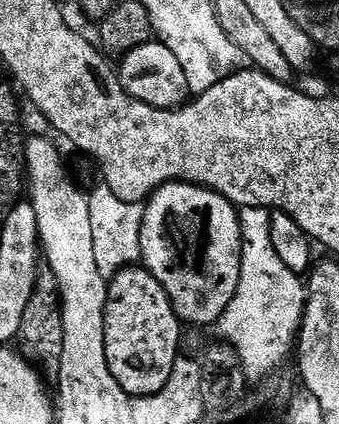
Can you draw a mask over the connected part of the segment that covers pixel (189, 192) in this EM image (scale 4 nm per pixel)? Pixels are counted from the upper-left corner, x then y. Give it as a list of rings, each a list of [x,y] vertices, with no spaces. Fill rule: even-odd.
[[[166,183],[153,191],[144,207],[144,227],[140,231],[143,266],[166,289],[172,308],[185,324],[219,324],[222,313],[236,295],[242,273],[244,242],[237,208],[216,191],[194,183]]]

